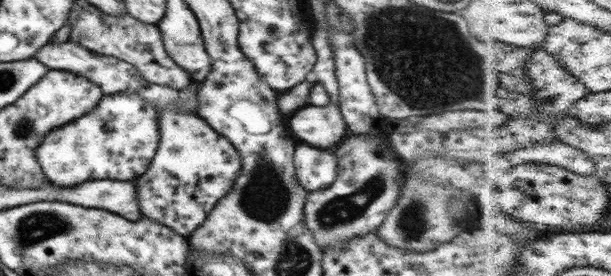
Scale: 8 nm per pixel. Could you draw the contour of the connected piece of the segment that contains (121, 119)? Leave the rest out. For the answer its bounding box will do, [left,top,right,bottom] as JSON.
[36,93,160,186]

